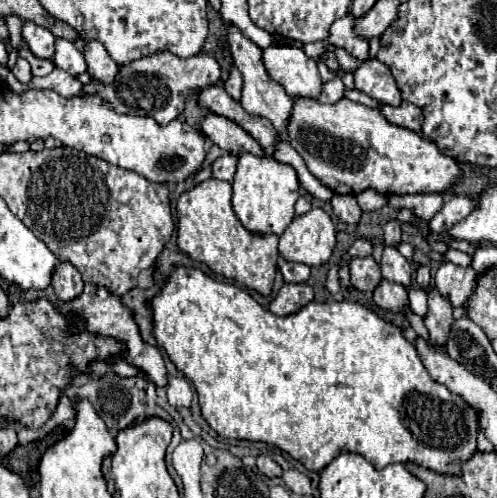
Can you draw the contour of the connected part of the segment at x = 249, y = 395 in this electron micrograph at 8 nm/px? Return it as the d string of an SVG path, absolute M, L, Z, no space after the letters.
M174 266L164 288L148 302L148 306L152 310L152 334L154 334L156 342L166 350L166 354L176 364L176 368L194 384L196 392L198 392L198 404L202 410L202 418L220 436L254 440L254 442L268 442L272 446L278 446L280 450L288 452L294 460L302 462L308 470L314 470L314 472L320 472L338 454L356 452L356 454L362 454L374 468L384 468L394 462L416 462L416 464L420 464L428 470L434 470L434 472L460 474L460 462L472 458L472 454L476 452L478 412L472 406L468 406L460 396L452 394L446 386L434 382L428 376L414 344L402 336L400 328L384 322L372 310L368 310L356 302L348 302L348 300L314 302L312 300L302 310L298 310L294 314L276 316L270 310L262 308L244 288L240 288L236 284L218 282L196 268Z

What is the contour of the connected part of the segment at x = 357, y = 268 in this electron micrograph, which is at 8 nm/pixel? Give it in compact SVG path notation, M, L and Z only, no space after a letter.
M352 258L350 260L350 282L362 292L372 292L382 280L378 262L370 258Z

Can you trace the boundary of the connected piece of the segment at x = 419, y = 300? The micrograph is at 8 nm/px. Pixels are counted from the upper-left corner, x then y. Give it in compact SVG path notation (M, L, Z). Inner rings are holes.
M412 289L412 297L409 297L410 308L421 318L424 318L428 311L428 302L426 293L417 293L416 290Z

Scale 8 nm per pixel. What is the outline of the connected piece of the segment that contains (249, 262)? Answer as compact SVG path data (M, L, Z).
M208 178L186 190L176 204L178 248L192 260L204 262L212 272L228 280L236 280L242 286L260 292L262 296L268 296L276 274L278 236L246 230L232 212L230 196L232 184L216 178Z

